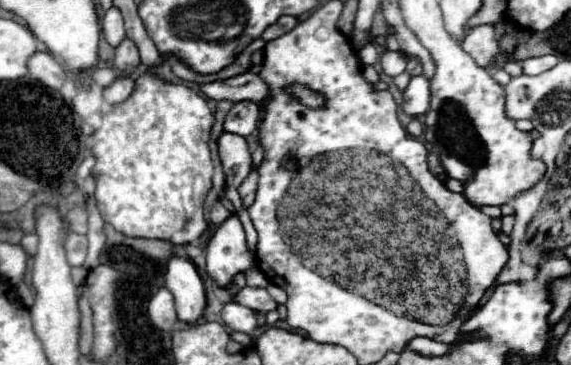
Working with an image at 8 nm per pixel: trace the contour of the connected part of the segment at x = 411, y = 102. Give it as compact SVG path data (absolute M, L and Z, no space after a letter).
M413 76L409 86L403 90L403 110L409 116L419 116L429 110L429 80Z

